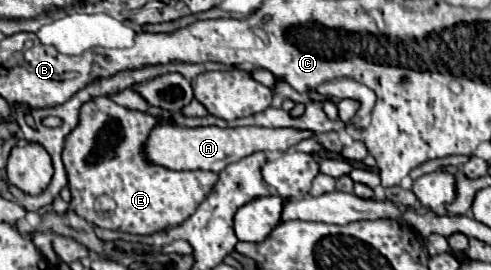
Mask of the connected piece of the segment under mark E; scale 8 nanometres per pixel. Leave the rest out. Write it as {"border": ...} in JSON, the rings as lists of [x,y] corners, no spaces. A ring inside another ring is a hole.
{"border":[[[96,97],[82,105],[80,123],[68,135],[62,153],[72,193],[72,211],[98,227],[138,235],[152,235],[156,231],[176,227],[188,219],[192,211],[196,211],[216,185],[216,173],[170,171],[148,163],[142,155],[142,145],[154,125],[154,117],[124,109],[108,97]],[[100,195],[108,195],[116,201],[114,215],[100,217],[94,211],[94,201]]]}

